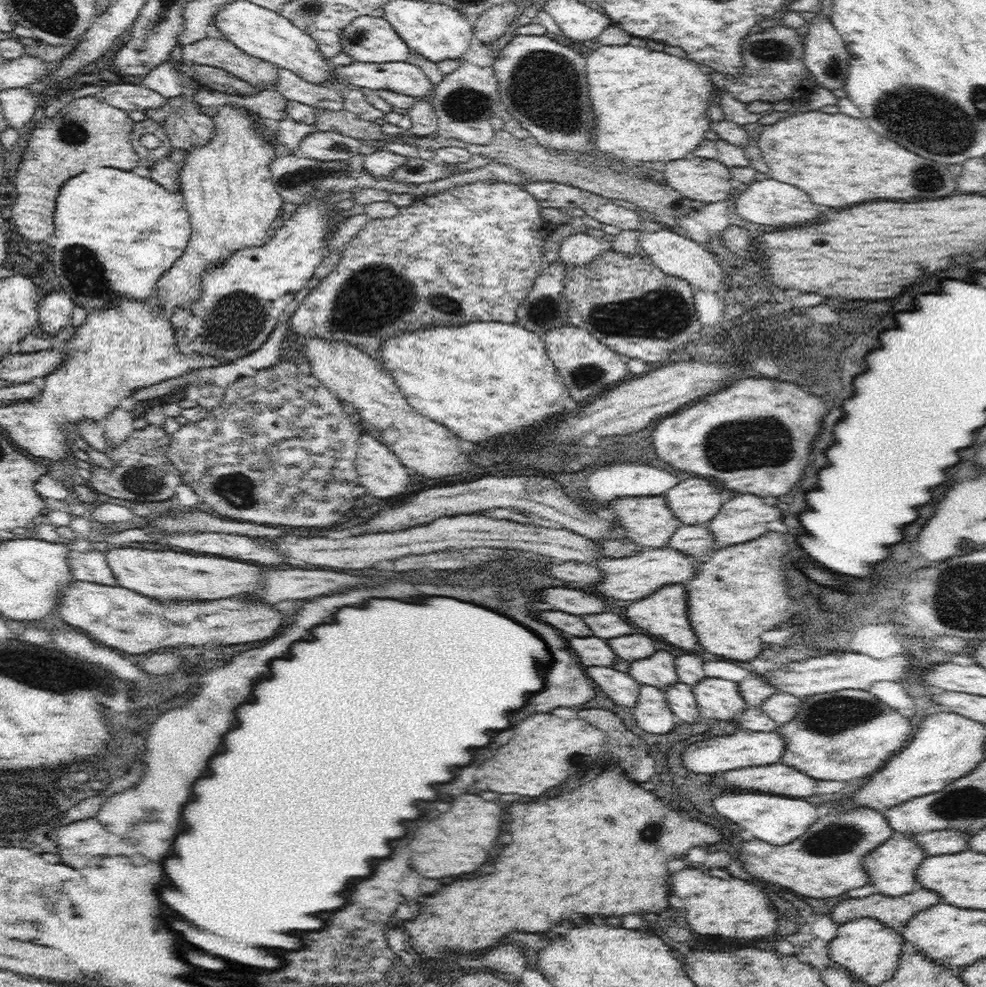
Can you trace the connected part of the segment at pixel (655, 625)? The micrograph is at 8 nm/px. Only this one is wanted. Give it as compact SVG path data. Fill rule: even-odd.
M668 584L656 592L652 592L650 596L642 598L642 600L636 600L632 602L628 608L626 608L626 618L636 624L638 628L642 628L646 634L650 636L656 636L656 638L664 638L666 642L678 646L678 648L694 648L698 644L690 624L688 624L688 618L686 618L686 596L684 596L684 586L680 584Z

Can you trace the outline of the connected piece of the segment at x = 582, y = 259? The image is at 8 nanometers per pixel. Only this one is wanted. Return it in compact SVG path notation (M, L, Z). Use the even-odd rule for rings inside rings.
M584 232L570 233L564 240L558 242L559 260L566 266L584 268L596 256L600 256L606 250L613 250L611 240L598 238Z

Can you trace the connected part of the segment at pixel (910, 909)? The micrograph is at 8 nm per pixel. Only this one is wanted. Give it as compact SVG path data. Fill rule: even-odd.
M920 888L904 896L890 898L878 893L862 898L841 898L829 915L840 925L856 918L875 918L883 926L899 930L918 912L942 902L939 894Z

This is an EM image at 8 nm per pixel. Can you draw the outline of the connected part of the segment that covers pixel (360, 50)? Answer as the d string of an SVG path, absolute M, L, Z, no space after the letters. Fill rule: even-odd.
M356 16L340 36L342 50L360 62L404 62L408 45L382 16Z

